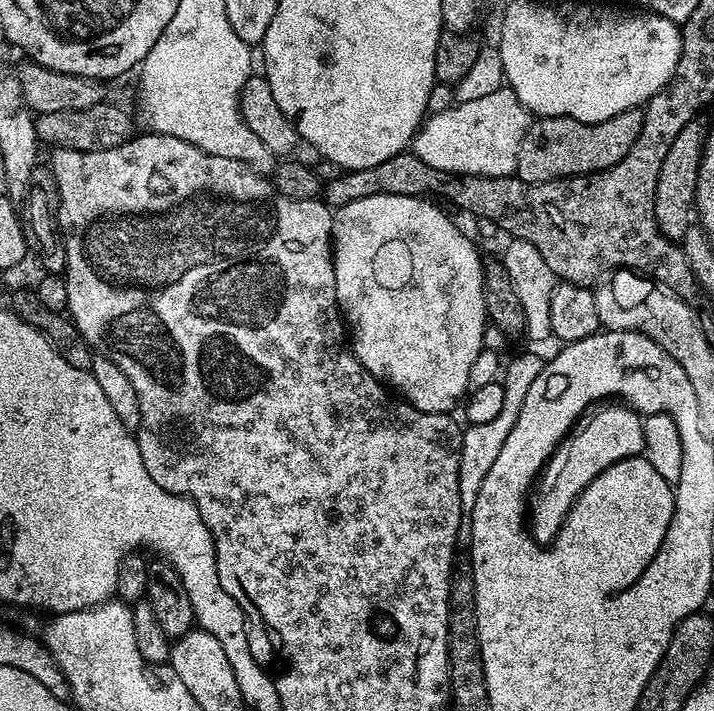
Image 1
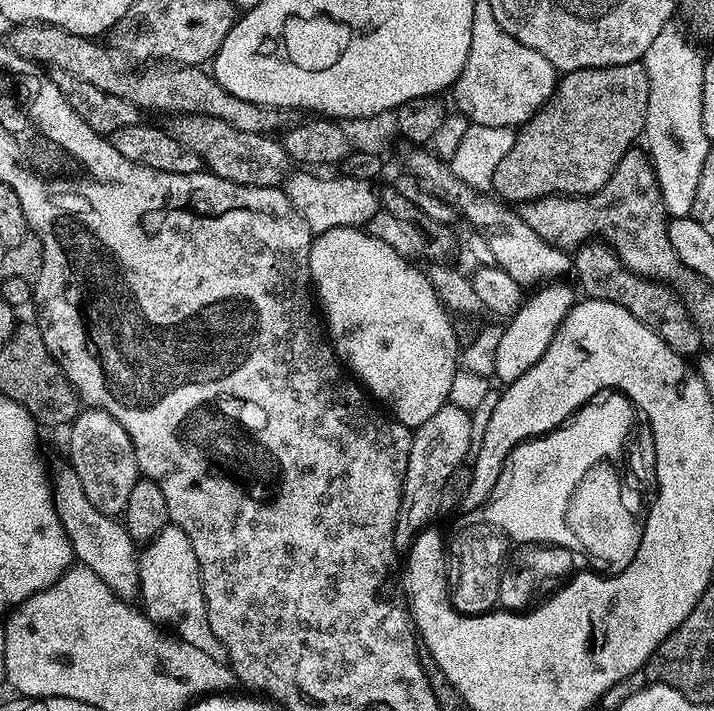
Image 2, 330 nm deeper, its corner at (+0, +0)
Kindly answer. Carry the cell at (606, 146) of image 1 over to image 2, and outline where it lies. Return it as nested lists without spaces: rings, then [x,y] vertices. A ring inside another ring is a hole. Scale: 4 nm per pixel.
[[[640,62],[606,66],[605,68],[583,68],[582,70],[563,73],[559,77],[555,90],[552,92],[552,97],[526,123],[520,125],[516,132],[514,146],[510,146],[510,154],[506,154],[506,158],[502,158],[502,162],[498,162],[498,170],[494,170],[491,191],[501,201],[507,202],[512,206],[527,204],[532,200],[542,200],[547,196],[592,196],[595,192],[600,192],[602,186],[606,186],[606,182],[614,174],[620,159],[635,145],[632,143],[635,140],[639,141],[641,139],[644,123],[646,122],[649,98],[650,86],[648,85],[648,76],[644,73],[643,63]]]

